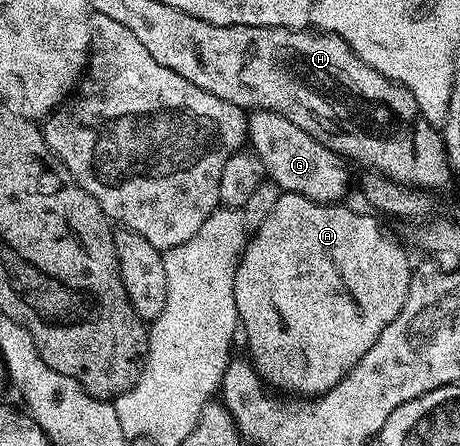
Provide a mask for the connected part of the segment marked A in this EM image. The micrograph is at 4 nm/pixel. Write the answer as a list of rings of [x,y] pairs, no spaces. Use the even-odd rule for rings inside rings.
[[[283,192],[276,208],[272,208],[272,216],[247,241],[236,268],[236,308],[244,334],[246,330],[252,365],[267,387],[290,396],[328,393],[376,344],[380,332],[400,316],[400,308],[408,300],[410,258],[377,222],[379,219],[370,214],[357,214],[346,204],[313,202]]]

